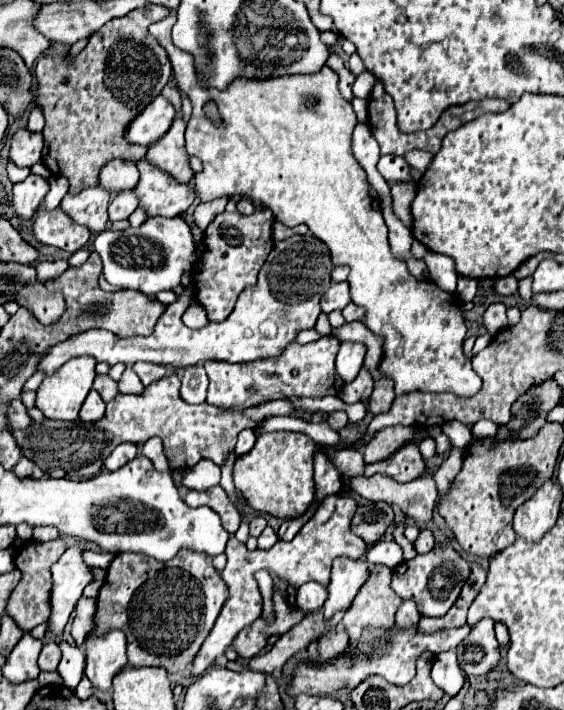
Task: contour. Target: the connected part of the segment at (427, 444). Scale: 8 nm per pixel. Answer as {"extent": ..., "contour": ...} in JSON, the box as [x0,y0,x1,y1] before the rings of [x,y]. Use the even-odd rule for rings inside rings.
{"extent":[419,437,435,461],"contour":[[[427,437],[419,443],[419,451],[421,451],[421,457],[425,459],[425,461],[429,461],[429,459],[433,459],[435,457],[435,440],[432,437]]]}

